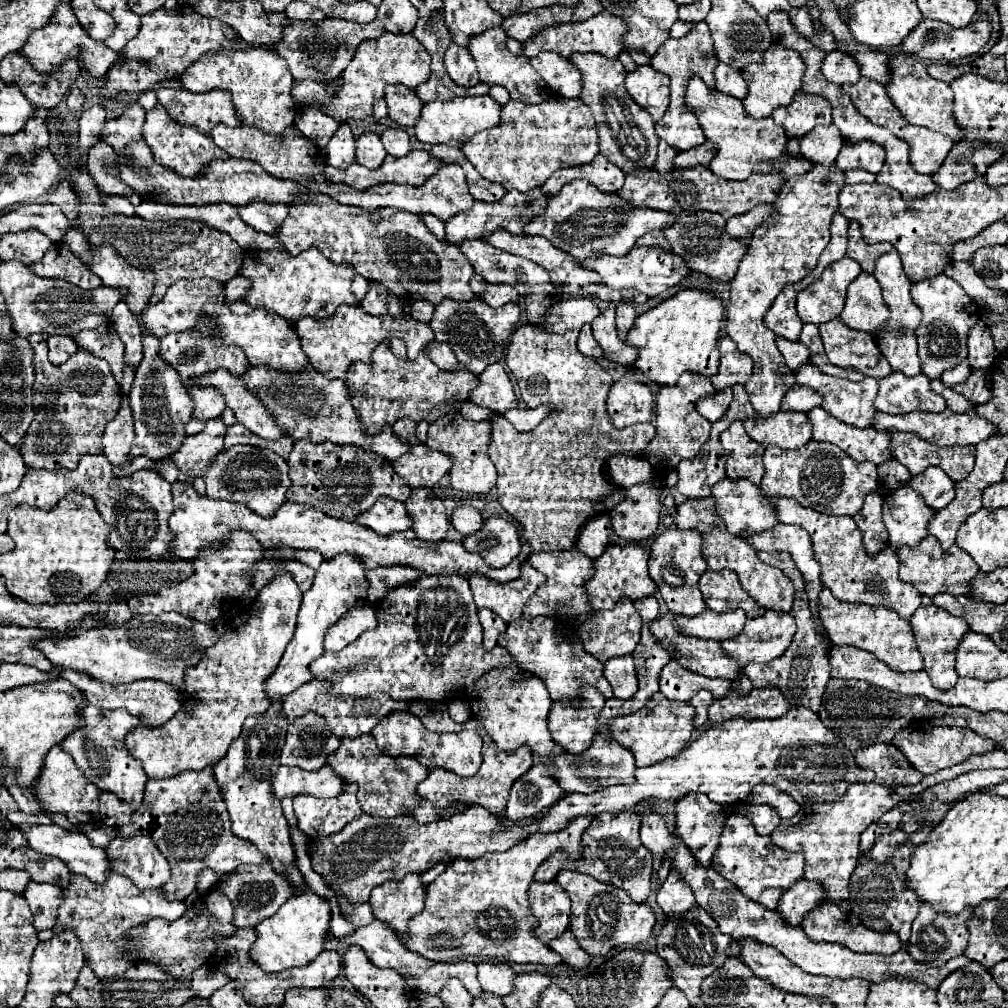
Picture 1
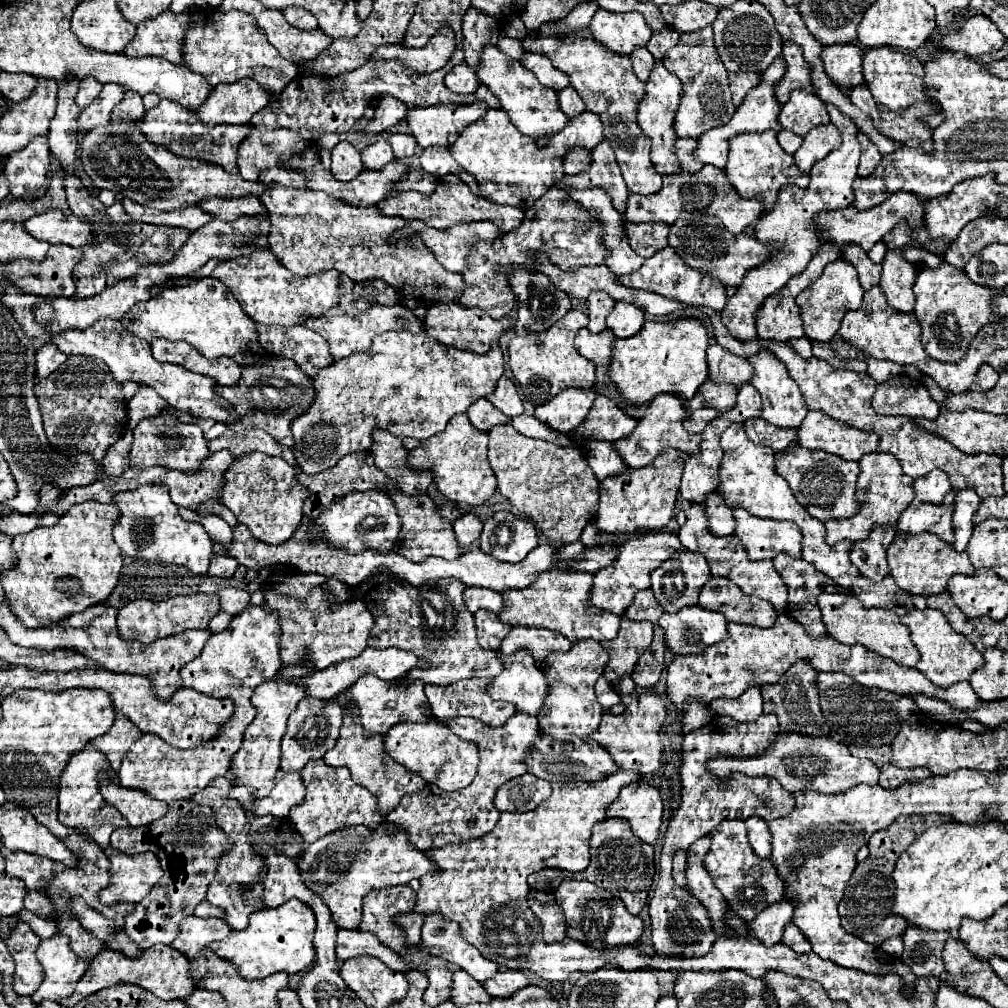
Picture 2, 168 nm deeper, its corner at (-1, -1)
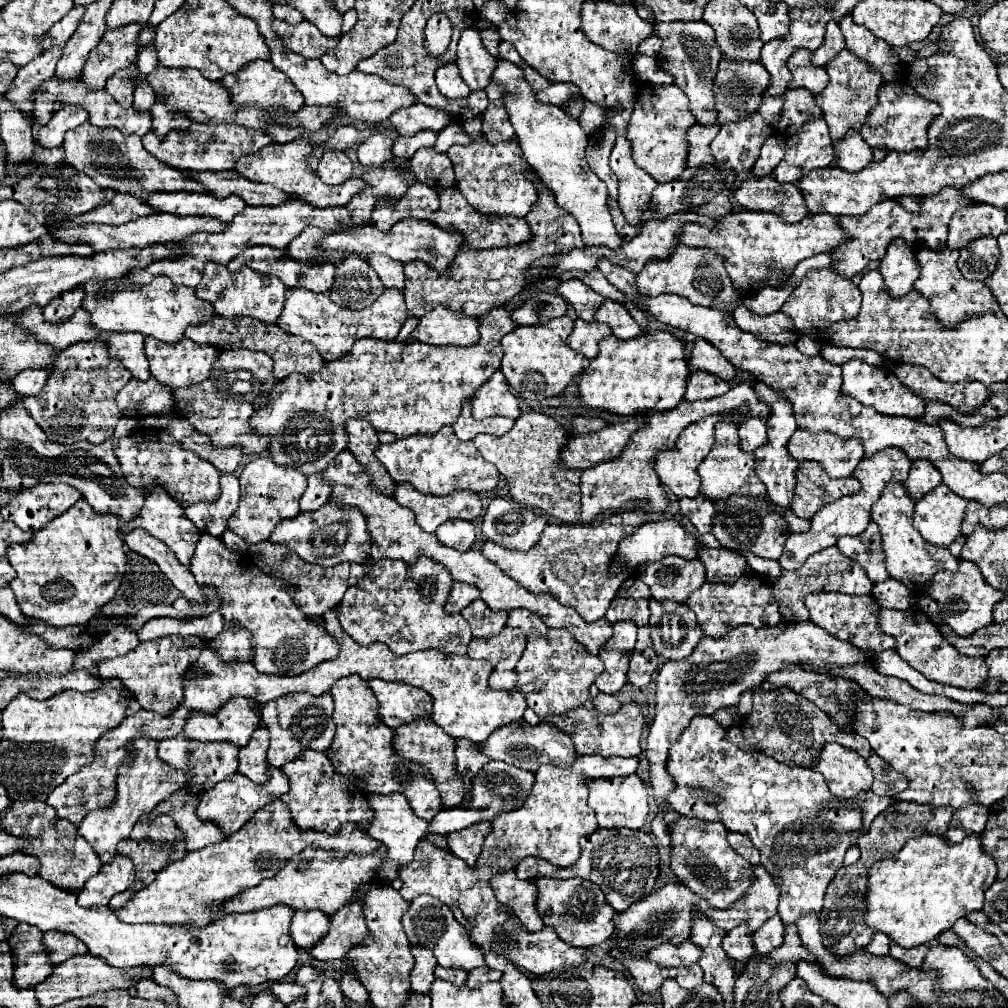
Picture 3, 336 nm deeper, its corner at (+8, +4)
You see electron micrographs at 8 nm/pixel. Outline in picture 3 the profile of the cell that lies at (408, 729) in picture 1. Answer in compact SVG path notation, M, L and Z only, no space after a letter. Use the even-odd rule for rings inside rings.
M416 720L406 726L400 726L396 730L394 738L394 750L406 760L416 760L422 766L426 766L432 774L432 780L436 782L440 794L442 794L442 806L444 808L456 808L464 800L464 782L456 770L456 740L448 736L440 726L436 726L432 720Z

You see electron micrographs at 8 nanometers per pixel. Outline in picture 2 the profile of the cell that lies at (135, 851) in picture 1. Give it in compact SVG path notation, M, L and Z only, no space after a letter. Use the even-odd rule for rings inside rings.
M107 847L105 855L111 861L111 883L105 891L101 891L103 903L139 903L163 877L161 865L157 863L157 855L153 855L151 851L125 855L123 851Z

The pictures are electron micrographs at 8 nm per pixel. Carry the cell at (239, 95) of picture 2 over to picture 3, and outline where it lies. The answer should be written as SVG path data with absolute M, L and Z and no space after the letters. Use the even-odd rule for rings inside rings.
M268 60L250 62L238 74L226 76L224 86L228 86L228 90L232 94L232 102L236 106L256 106L256 108L278 106L278 108L284 108L290 112L296 112L304 106L304 96L300 94L300 90L296 90L296 86L292 86L288 76L284 72L276 70Z

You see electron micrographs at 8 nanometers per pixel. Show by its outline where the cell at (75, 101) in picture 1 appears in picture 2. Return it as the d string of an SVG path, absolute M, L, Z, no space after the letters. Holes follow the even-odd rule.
M85 77L85 79L81 81L79 93L75 95L75 103L77 103L81 109L85 109L85 107L99 95L101 87L103 87L103 85L99 85L93 77Z

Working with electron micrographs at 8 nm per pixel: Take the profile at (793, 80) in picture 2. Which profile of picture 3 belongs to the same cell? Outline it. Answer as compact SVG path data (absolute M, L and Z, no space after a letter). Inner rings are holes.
M798 48L790 56L788 68L792 70L792 76L794 76L792 82L788 84L790 88L806 88L812 94L818 94L828 84L826 68L824 66L814 66L812 64L812 52L806 50L806 48Z

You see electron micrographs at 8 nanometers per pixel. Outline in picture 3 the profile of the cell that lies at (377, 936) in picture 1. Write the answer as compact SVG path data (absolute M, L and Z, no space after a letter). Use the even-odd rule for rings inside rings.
M294 910L292 918L292 940L300 948L310 948L328 932L328 916L320 914L320 910Z

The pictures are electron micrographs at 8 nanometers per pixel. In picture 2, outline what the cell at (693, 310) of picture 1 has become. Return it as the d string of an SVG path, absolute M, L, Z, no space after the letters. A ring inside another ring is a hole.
M675 319L667 323L649 323L629 339L613 341L613 355L609 377L619 387L621 395L635 405L649 403L661 393L675 393L683 399L691 399L701 383L709 377L709 365L705 363L709 347L709 333L701 319Z

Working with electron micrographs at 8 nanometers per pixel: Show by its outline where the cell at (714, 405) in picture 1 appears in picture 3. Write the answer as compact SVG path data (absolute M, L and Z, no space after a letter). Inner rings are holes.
M692 370L688 384L686 384L686 400L696 402L696 400L708 400L714 396L720 396L730 390L730 384L722 378L716 378L712 374L704 374L704 370Z

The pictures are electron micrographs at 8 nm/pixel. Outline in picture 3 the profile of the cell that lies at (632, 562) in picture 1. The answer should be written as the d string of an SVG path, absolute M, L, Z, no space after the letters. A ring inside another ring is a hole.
M658 520L658 522L648 522L648 524L642 524L632 536L624 538L620 542L620 548L618 548L618 554L610 566L610 572L612 574L620 574L620 566L626 564L628 568L636 570L636 566L644 564L644 562L652 562L652 560L660 560L668 554L674 554L674 556L680 556L684 560L694 560L698 558L698 550L700 546L704 546L694 534L686 532L680 524L680 520Z

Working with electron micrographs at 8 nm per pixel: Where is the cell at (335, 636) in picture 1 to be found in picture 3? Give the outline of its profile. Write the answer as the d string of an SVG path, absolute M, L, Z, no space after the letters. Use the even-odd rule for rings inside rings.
M202 534L190 562L190 572L200 586L208 584L216 588L224 628L240 626L252 634L252 662L258 672L298 676L318 666L320 662L338 656L338 642L326 632L326 628L312 624L292 602L294 590L284 586L280 578L272 578L262 570L256 570L256 566L250 566L248 558L230 552L220 538Z

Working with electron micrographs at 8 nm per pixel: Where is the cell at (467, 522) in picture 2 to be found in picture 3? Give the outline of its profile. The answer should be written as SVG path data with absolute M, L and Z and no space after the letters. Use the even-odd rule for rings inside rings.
M452 520L452 522L444 522L444 526L440 526L436 530L436 538L440 540L442 546L450 546L458 552L466 552L472 548L476 534L474 534L474 526L468 520Z

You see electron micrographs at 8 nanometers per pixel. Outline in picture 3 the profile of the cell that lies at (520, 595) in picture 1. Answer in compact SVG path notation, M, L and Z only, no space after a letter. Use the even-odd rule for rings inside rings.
M452 582L452 590L450 590L450 596L444 604L444 610L448 614L458 614L460 610L464 610L472 600L480 598L480 590L474 588L474 586L468 586L464 582Z

